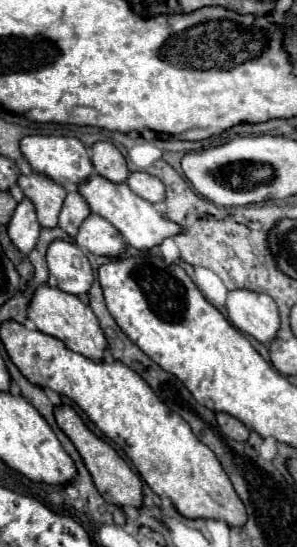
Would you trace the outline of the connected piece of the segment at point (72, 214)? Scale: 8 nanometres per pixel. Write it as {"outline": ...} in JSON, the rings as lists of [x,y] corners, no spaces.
{"outline":[[[70,192],[64,200],[62,212],[60,212],[60,220],[58,226],[62,230],[66,230],[72,238],[78,234],[78,228],[82,226],[82,222],[90,216],[90,206],[86,212],[86,200],[80,192]]]}

